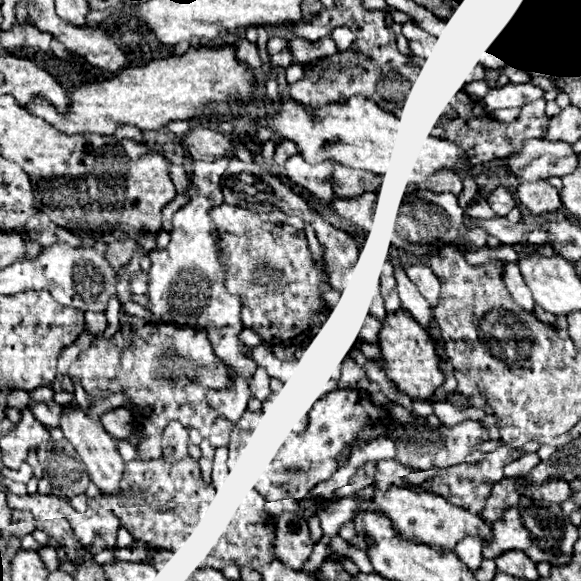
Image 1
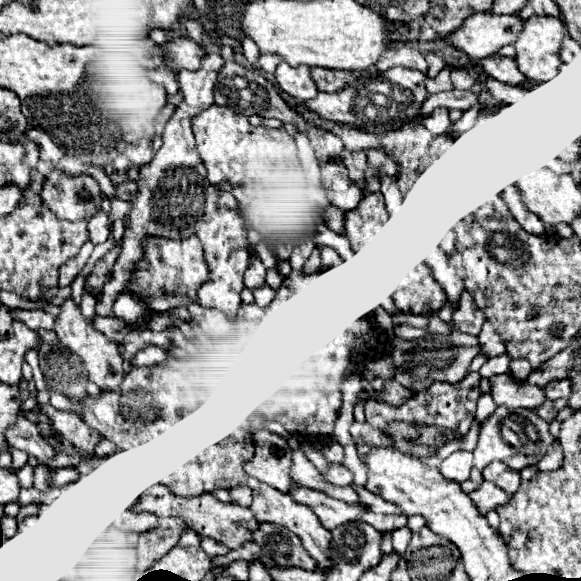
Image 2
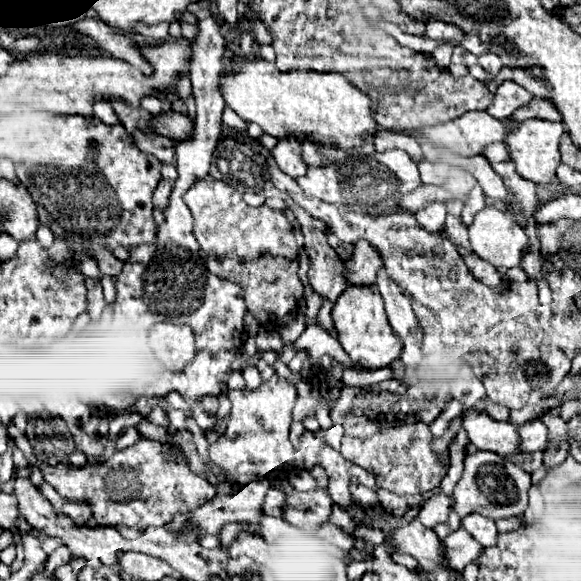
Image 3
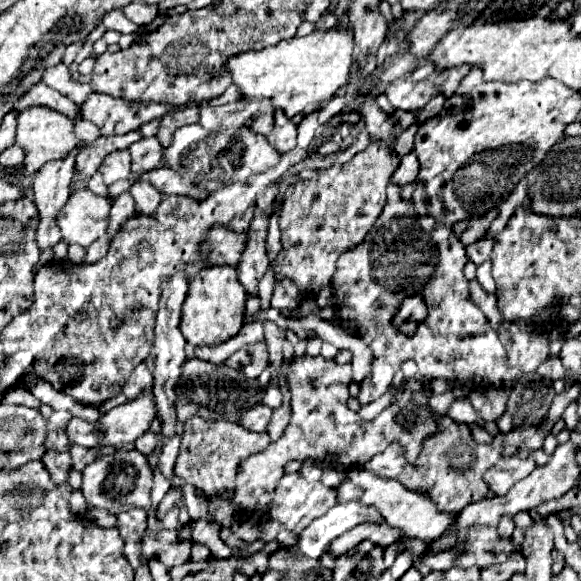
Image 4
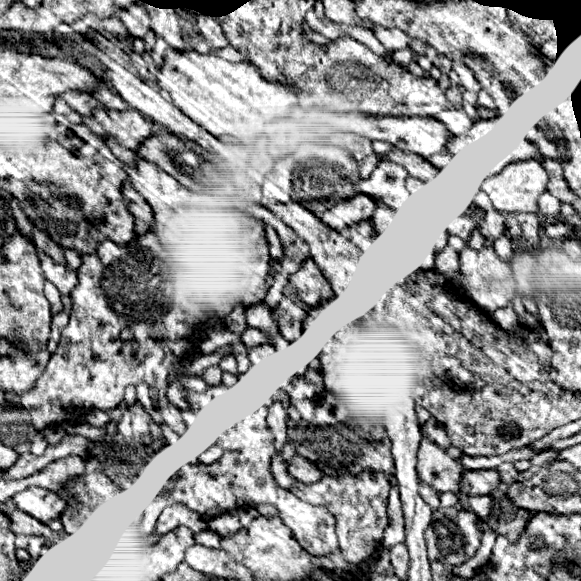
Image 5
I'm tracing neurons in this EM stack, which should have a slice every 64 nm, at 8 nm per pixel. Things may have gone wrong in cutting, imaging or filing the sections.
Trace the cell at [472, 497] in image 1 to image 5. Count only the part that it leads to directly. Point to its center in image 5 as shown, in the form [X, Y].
[267, 549]

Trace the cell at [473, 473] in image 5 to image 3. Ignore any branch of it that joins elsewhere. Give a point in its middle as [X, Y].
[535, 435]

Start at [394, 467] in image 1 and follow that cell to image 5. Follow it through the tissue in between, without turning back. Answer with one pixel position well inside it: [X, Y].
[301, 468]

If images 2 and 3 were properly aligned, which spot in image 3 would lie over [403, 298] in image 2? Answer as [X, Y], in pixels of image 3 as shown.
[361, 348]

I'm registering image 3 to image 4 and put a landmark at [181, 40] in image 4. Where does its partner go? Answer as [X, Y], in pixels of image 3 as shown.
[389, 62]

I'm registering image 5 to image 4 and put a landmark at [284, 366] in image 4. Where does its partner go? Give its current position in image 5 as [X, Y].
[282, 416]

